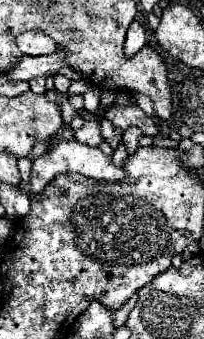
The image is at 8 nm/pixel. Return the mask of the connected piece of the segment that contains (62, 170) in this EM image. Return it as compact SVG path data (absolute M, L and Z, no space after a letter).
M70 140L70 142L60 142L50 152L46 152L44 156L34 160L32 176L30 176L30 190L40 194L50 180L54 180L58 174L68 174L68 172L78 172L78 174L84 174L88 178L102 180L102 182L120 182L120 180L124 180L128 176L126 170L122 166L114 166L112 156L104 154L100 148L80 144L78 140Z

